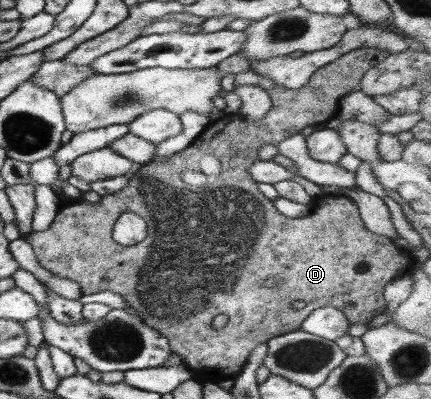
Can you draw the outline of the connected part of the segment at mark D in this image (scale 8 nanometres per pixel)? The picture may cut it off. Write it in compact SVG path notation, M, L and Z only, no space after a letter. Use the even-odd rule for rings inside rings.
M371 47L355 49L355 51L351 51L343 55L343 57L339 57L339 60L317 69L317 71L311 75L309 82L303 85L299 90L287 89L286 87L275 84L269 77L261 76L253 70L245 69L243 73L235 77L234 84L235 86L253 85L263 88L270 102L269 111L263 119L259 121L247 121L241 118L239 113L225 114L223 118L211 122L206 127L206 130L200 133L199 137L197 137L189 147L183 149L183 151L178 151L169 156L165 162L150 162L149 164L141 166L140 169L133 174L131 180L127 181L127 185L125 185L123 189L100 197L97 203L89 203L89 201L80 199L62 204L53 223L49 226L49 229L35 232L31 231L31 234L27 235L27 241L31 244L31 247L33 247L39 265L59 277L76 281L81 288L82 295L91 295L103 291L118 293L122 299L128 303L132 312L143 320L143 323L156 329L161 335L169 339L168 344L170 345L170 349L181 356L183 364L186 364L193 372L201 371L210 381L222 382L223 380L231 379L241 371L241 368L249 359L251 352L259 343L266 342L268 339L278 336L279 334L289 333L292 330L301 330L303 321L305 321L315 309L333 307L339 309L339 311L347 317L350 324L363 323L367 325L377 316L379 309L386 309L384 287L391 281L391 278L395 279L395 277L402 276L403 274L411 275L415 268L414 259L412 259L411 254L412 250L401 250L388 237L383 237L382 235L377 235L369 231L360 218L356 203L345 196L316 194L316 201L312 203L311 211L305 218L291 218L285 217L285 215L279 215L279 211L277 211L272 204L272 200L265 197L265 195L257 189L257 182L251 180L249 167L255 165L257 161L261 161L257 153L259 148L263 147L263 145L276 146L280 141L283 141L283 139L299 134L307 125L327 122L328 120L336 118L340 111L339 103L341 99L343 99L345 95L349 95L349 93L361 91L360 85L363 77L365 77L365 73L367 73L369 69L373 69L375 65L379 65L379 63L383 62L388 55L389 53L385 51L379 51L379 49L373 49ZM203 155L213 155L213 157L219 159L219 163L221 163L219 173L207 175L207 179L211 177L213 183L205 183L203 187L195 187L195 185L183 183L183 179L181 179L183 167L191 167L191 163L193 163L193 167L195 167L195 165L197 165L195 161L199 161ZM123 212L136 213L147 222L147 237L142 242L136 243L135 245L119 245L116 241L113 241L112 231L114 223ZM295 300L305 301L305 308L299 310L293 309L291 304Z

